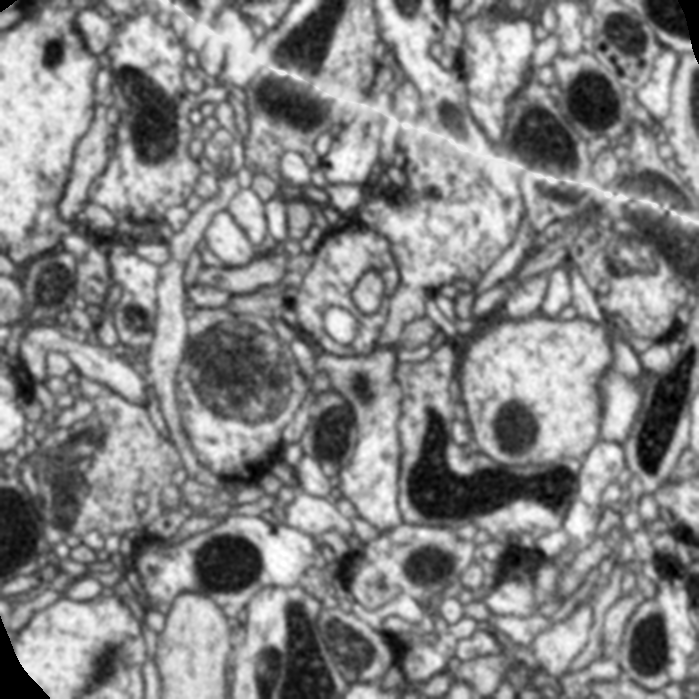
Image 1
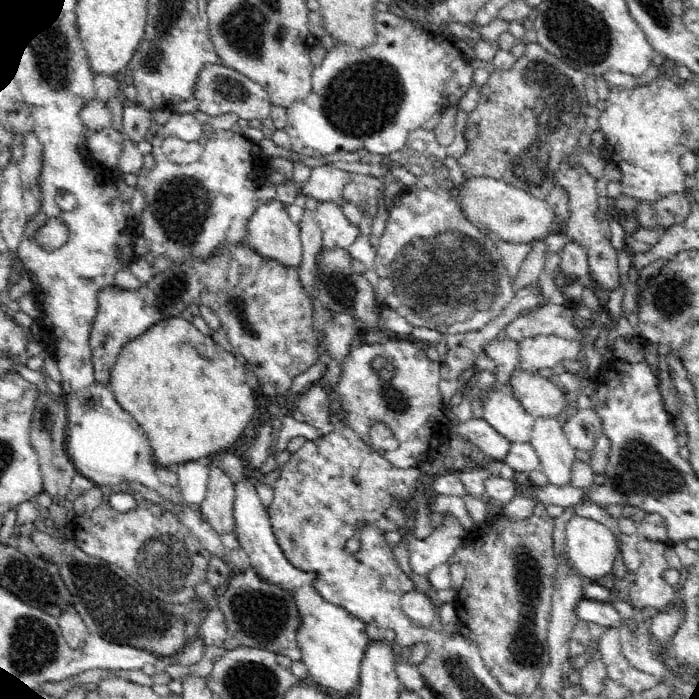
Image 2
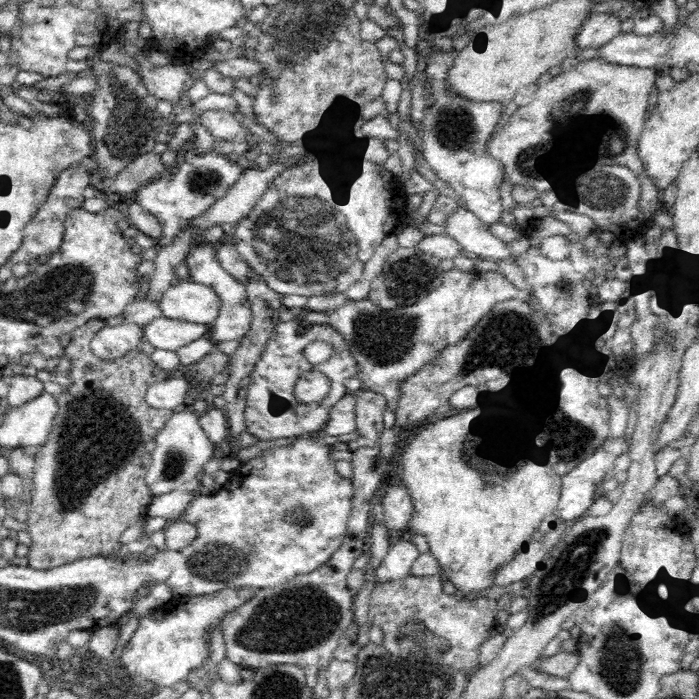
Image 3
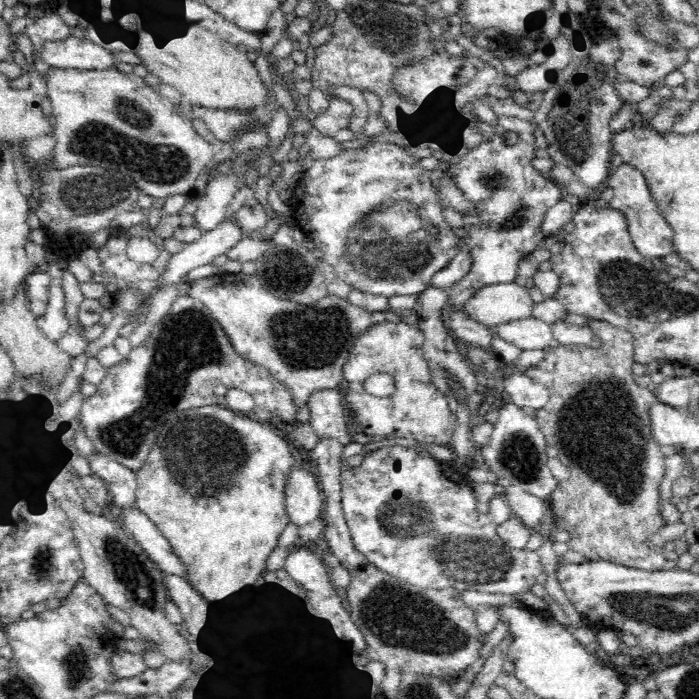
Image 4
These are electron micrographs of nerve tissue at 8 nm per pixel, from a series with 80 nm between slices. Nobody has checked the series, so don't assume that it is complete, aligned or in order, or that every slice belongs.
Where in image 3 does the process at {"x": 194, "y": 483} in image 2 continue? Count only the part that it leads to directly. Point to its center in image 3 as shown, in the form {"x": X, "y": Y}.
{"x": 396, "y": 565}

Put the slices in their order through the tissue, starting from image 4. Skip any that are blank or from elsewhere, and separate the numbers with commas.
4, 3, 1, 2

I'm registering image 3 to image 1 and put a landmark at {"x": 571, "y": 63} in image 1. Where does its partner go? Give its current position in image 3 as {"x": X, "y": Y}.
{"x": 232, "y": 694}

